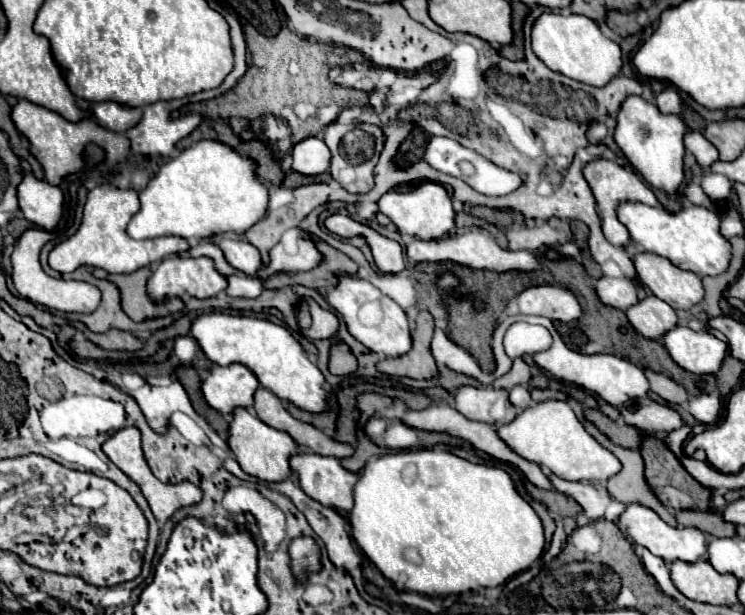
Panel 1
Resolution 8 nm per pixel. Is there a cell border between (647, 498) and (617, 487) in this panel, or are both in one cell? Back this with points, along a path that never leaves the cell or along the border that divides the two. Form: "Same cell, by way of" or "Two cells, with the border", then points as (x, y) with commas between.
Same cell, by way of (632, 491)

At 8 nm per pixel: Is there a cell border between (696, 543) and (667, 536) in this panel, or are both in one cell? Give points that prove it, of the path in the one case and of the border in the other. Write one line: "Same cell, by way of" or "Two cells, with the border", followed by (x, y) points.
Same cell, by way of (680, 546)

